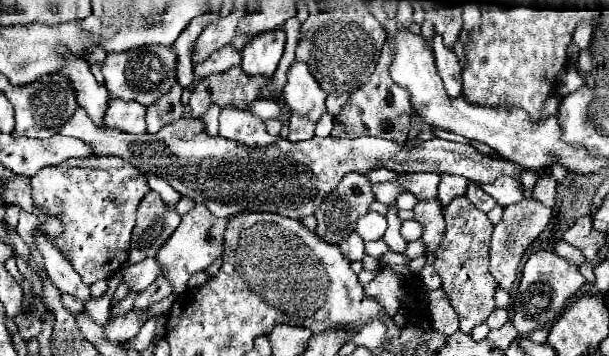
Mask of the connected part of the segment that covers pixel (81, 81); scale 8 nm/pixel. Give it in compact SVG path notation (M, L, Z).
M81 59L69 61L69 65L65 65L63 73L73 81L73 85L77 89L79 107L83 107L89 113L89 117L95 121L95 125L103 125L105 109L111 99L107 87L97 83L93 73L89 71L87 61L81 61Z

